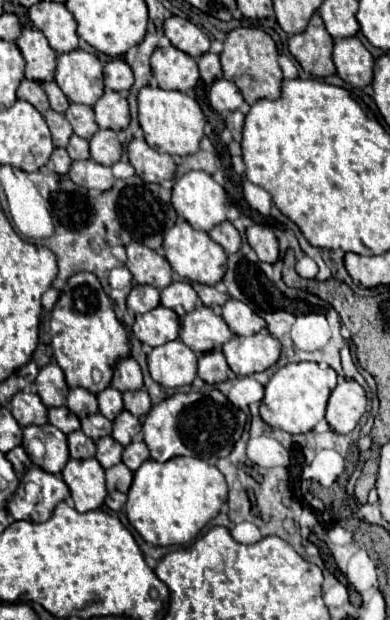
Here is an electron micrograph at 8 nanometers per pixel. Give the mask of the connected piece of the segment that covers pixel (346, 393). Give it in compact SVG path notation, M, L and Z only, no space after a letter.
M340 380L332 390L326 420L336 434L350 434L366 410L366 392L354 380Z

